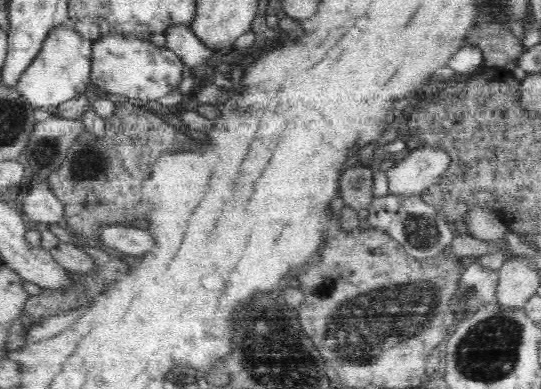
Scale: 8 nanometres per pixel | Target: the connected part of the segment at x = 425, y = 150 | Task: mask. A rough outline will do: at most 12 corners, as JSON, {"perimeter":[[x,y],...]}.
{"perimeter":[[429,146],[386,172],[393,196],[420,194],[442,179],[451,158]]}

